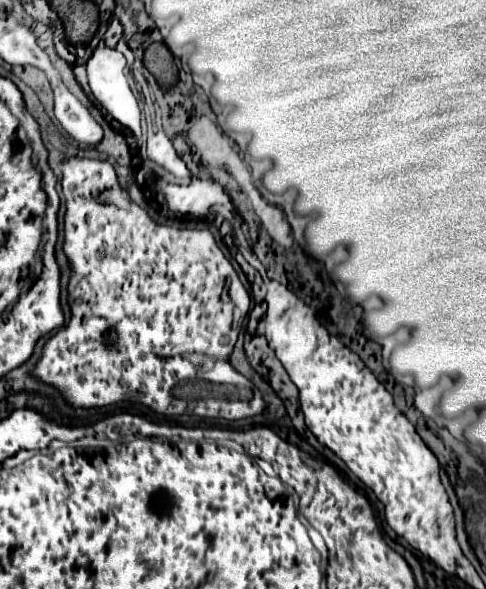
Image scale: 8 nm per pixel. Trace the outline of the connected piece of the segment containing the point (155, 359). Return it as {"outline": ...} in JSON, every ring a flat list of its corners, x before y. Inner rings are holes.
{"outline":[[67,160,63,164,63,178,61,178,61,186,63,186,63,196,67,200,67,212,65,212,65,244,63,250,67,254,67,258,73,264,73,276,69,280,69,296,71,296,71,306,73,306,73,314,71,320,65,328,61,328,53,338,49,338,49,342,43,348,43,356,37,362,33,374,47,382,53,384,55,388,61,390,61,394,67,398,67,402,71,402,73,406,81,406,81,408,93,408,93,406,107,406,107,404,115,404,121,400,123,392,139,392,143,390,143,402,147,406,151,406,155,412,173,416,173,414,193,414,193,416,205,416,205,418,227,418,227,420,239,420,239,418,249,418,255,416,259,412,263,412,265,402,261,398,261,392,251,386,251,382,237,372,231,362,229,362,229,354,231,348,237,340,235,334,239,334,243,318,249,310,249,294,247,290,241,286,241,290,233,296,233,294,225,294,223,304,221,304,221,292,225,292,225,288,229,288,229,280,227,276,237,276,237,272,233,270,231,262,223,256,223,252,217,248,215,238,209,230,189,230,189,228,171,228,165,224,155,224,147,212,143,208,139,208,137,204,131,202,129,194,119,186,117,182,117,174,113,170,113,166,105,160],[233,308,239,308,239,318,233,324]]}

